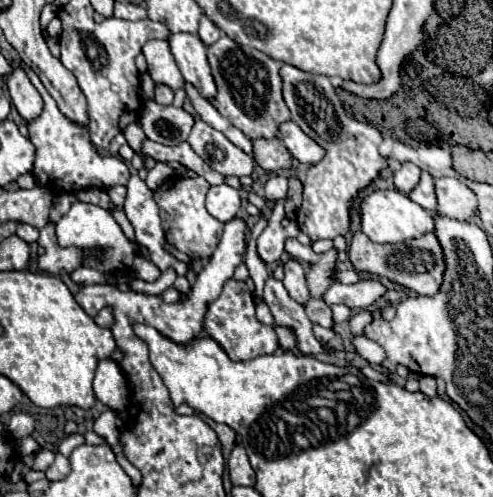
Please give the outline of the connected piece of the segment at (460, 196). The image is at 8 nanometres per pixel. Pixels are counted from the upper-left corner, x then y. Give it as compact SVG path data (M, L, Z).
M440 177L436 179L438 213L458 221L470 221L476 215L476 193L460 179Z

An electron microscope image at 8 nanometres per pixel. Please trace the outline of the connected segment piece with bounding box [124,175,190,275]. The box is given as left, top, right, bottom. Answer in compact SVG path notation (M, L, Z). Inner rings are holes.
M138 175L130 177L126 189L128 193L124 201L124 213L136 231L138 243L148 247L150 259L160 271L174 267L178 275L188 275L190 265L176 261L170 253L164 251L164 229L160 223L160 209L156 207L154 193Z

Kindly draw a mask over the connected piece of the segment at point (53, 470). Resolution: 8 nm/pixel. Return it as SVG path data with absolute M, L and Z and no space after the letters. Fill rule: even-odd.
M56 453L54 463L46 469L46 479L48 479L48 481L58 481L58 479L64 479L64 477L68 475L68 471L70 471L70 463L68 463L68 459L66 459L64 455Z

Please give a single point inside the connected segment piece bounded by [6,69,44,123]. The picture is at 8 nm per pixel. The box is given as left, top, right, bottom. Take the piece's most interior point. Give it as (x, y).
(26, 99)

